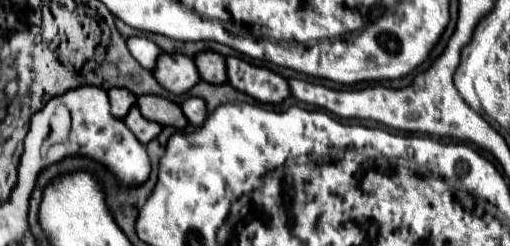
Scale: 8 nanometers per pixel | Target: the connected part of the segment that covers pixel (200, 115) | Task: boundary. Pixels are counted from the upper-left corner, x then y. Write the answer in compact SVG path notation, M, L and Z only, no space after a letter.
M188 98L182 104L182 112L192 126L202 126L206 120L206 102L202 98Z

